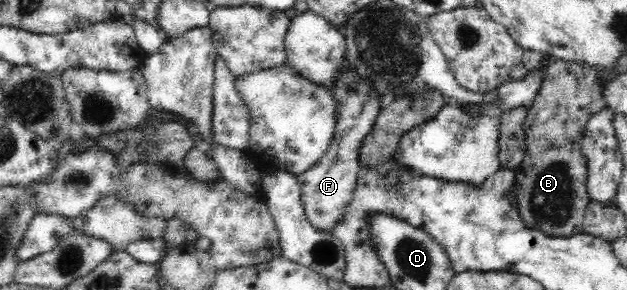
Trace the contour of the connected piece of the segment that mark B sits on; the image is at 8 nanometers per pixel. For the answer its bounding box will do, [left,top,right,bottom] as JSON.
[514,59,606,236]

